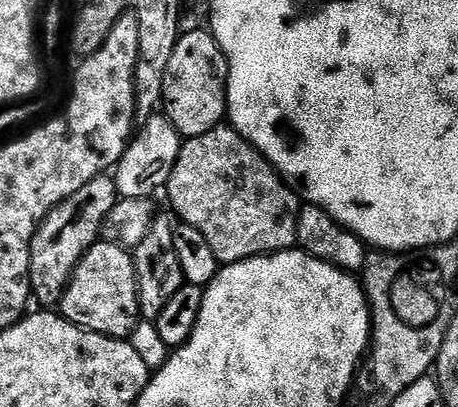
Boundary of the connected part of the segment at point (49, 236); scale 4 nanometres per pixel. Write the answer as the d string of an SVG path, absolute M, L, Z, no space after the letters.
M102 173L93 181L69 196L69 198L56 204L41 221L31 241L31 290L36 300L44 296L53 299L62 296L63 288L70 279L71 272L80 262L84 253L94 244L101 233L106 217L119 200L114 178Z

